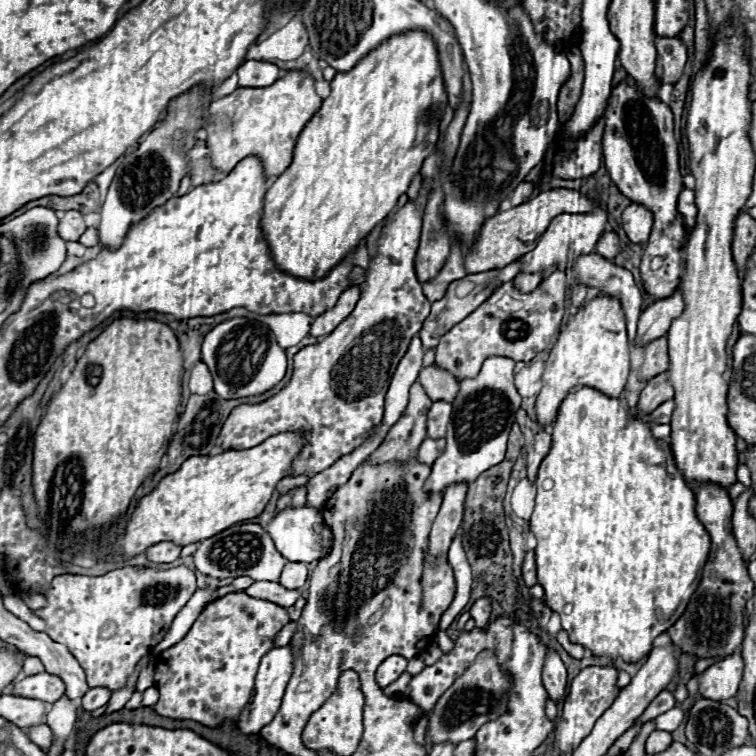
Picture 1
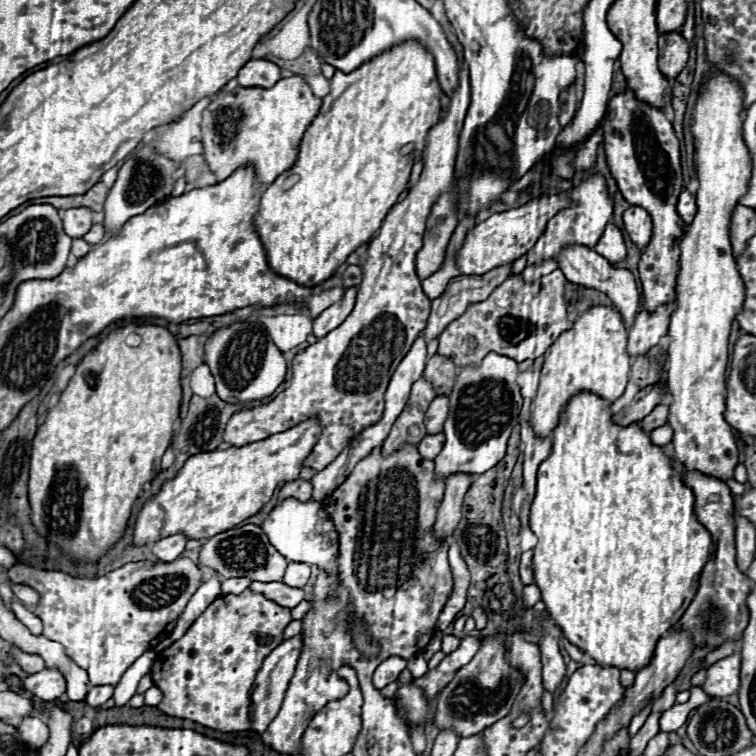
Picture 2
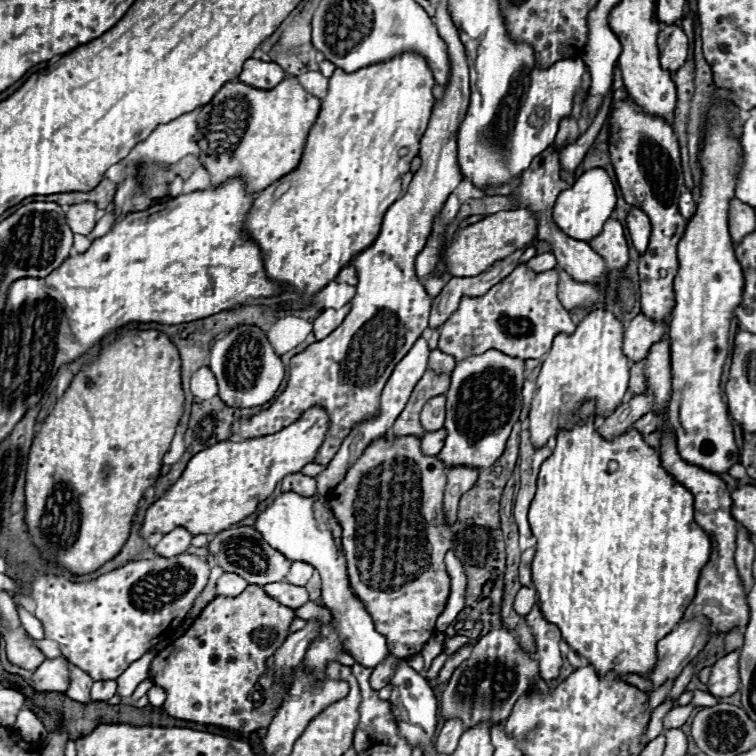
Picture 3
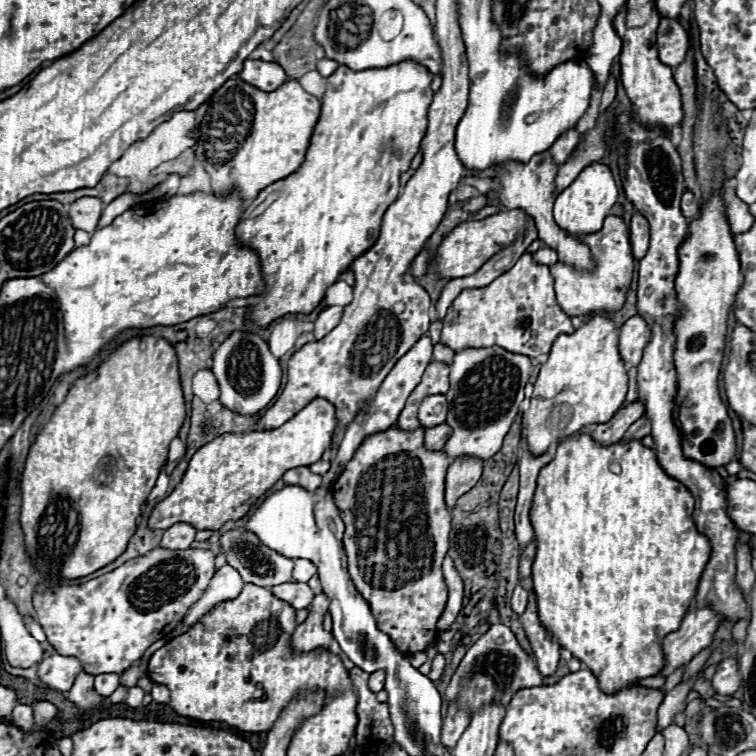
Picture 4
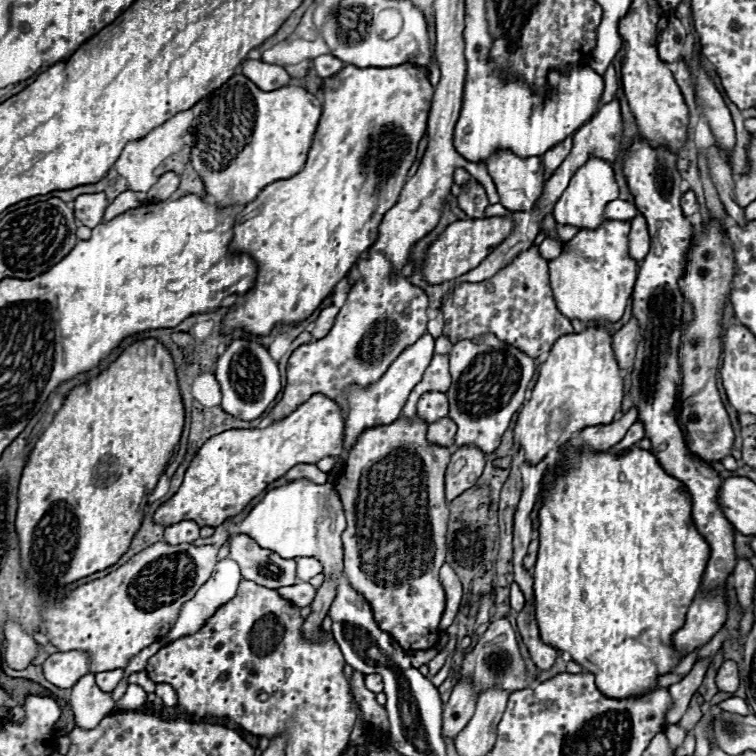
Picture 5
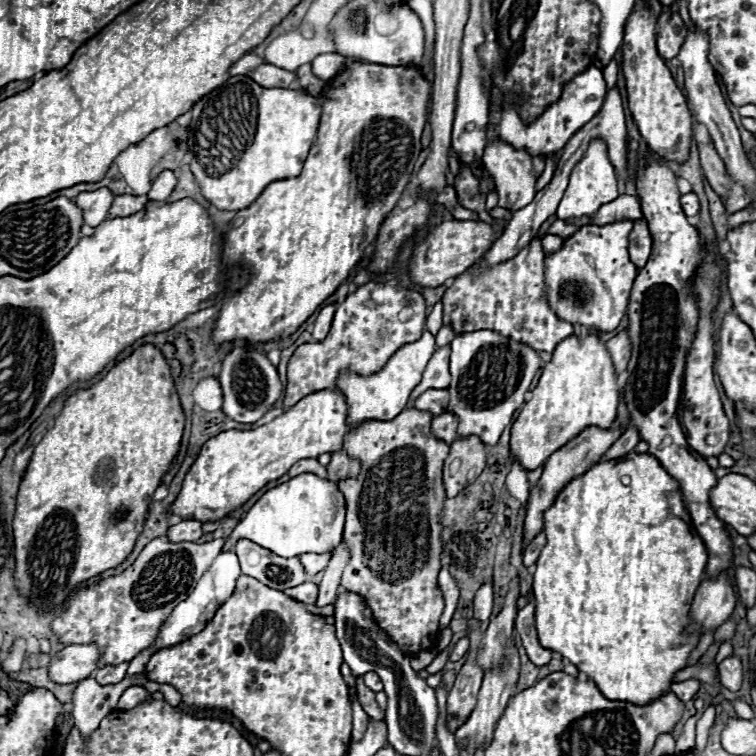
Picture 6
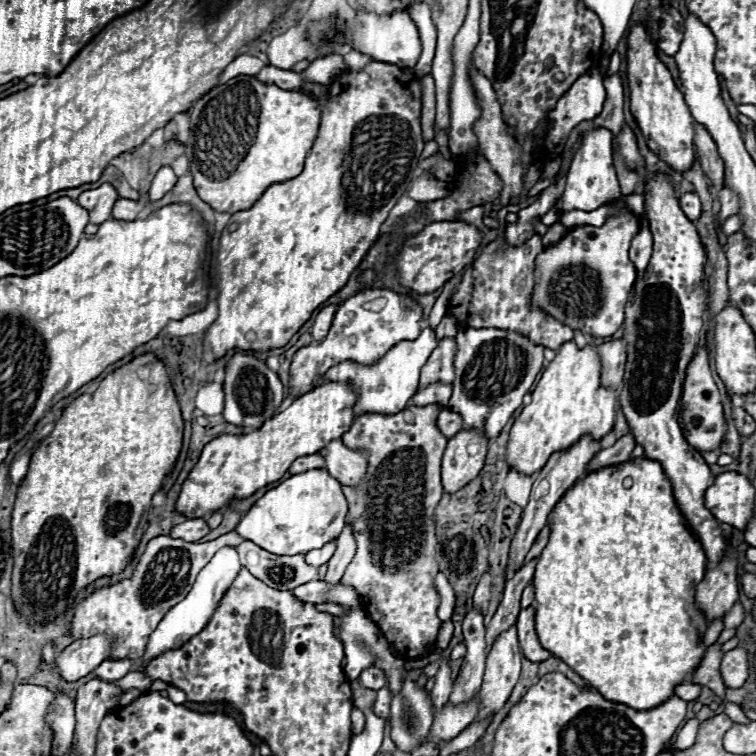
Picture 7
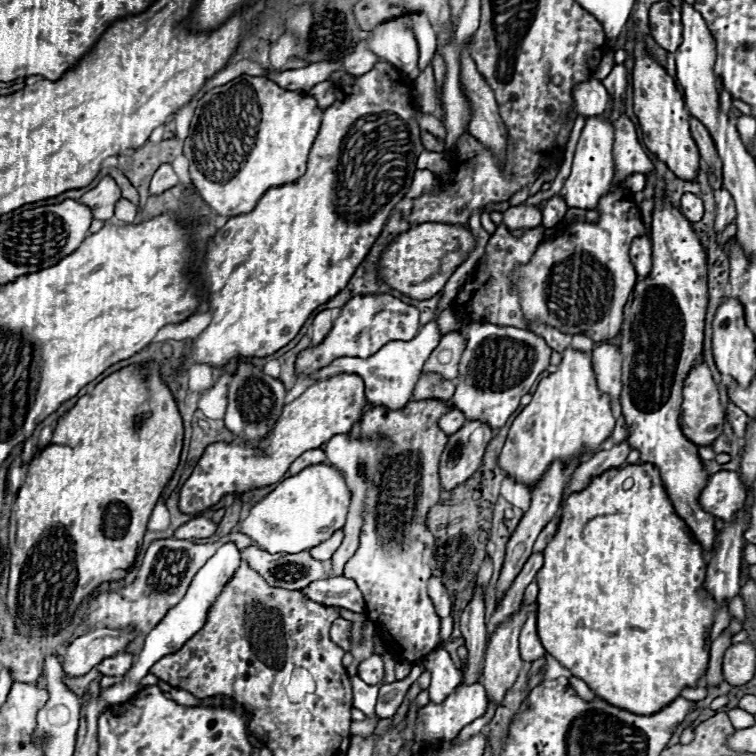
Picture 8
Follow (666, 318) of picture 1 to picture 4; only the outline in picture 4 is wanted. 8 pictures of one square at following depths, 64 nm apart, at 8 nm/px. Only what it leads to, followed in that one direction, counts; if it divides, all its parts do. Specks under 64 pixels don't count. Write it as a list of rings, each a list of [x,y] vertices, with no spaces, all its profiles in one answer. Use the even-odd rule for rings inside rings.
[[[632,316],[622,328],[620,328],[620,356],[626,362],[628,368],[638,366],[642,352],[646,348],[646,344],[650,342],[650,326],[640,318],[640,316]]]

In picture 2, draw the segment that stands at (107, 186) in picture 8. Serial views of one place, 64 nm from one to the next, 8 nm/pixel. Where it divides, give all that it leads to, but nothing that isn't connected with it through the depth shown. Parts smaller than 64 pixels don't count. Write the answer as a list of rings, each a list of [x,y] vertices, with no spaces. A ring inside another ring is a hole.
[[[70,208],[70,210],[66,210],[64,216],[62,216],[64,232],[70,238],[82,238],[92,226],[90,216],[92,216],[92,210],[88,210],[88,208]]]

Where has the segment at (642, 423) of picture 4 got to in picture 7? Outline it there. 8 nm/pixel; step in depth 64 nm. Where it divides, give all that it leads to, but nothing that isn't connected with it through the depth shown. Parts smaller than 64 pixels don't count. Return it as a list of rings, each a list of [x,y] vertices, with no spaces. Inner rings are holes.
[[[624,434],[622,438],[616,440],[614,446],[602,450],[594,462],[590,462],[588,470],[586,472],[592,472],[592,470],[598,470],[600,466],[610,466],[610,464],[620,464],[620,462],[626,462],[630,458],[630,452],[634,450],[636,442],[634,442],[634,436],[632,434]]]

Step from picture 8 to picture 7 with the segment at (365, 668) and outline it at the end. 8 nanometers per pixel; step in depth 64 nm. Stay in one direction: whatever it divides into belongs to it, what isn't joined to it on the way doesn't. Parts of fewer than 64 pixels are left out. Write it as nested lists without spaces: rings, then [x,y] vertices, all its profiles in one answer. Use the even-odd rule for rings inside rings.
[[[364,670],[364,674],[360,674],[360,682],[370,690],[380,690],[384,688],[384,674],[380,674],[380,670]]]

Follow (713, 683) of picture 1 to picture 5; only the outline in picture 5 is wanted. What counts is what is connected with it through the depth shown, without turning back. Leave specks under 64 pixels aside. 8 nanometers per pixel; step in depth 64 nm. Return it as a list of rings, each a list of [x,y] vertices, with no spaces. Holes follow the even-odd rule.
[[[726,660],[720,666],[718,674],[716,674],[716,686],[718,686],[720,692],[736,692],[738,684],[740,684],[740,680],[738,680],[738,666],[736,666],[736,662]]]

